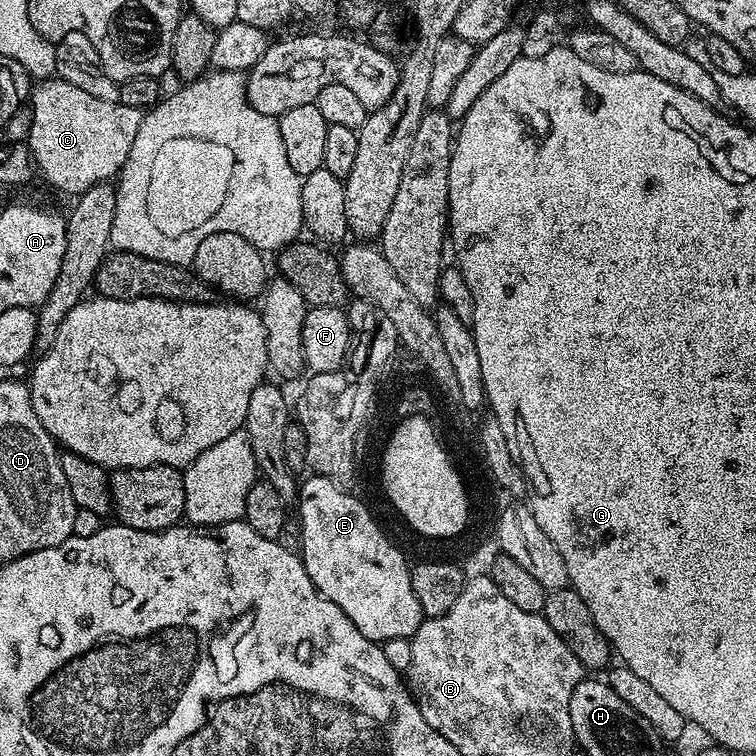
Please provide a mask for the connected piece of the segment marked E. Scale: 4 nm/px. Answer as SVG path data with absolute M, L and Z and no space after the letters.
M309 475L309 480L299 485L298 505L300 504L300 548L298 555L304 561L306 574L310 574L310 582L366 638L383 642L390 638L409 639L420 628L425 614L418 602L418 594L414 594L412 585L412 570L409 561L404 561L404 556L388 541L388 536L376 525L372 512L356 496L351 496L336 481L325 476Z

